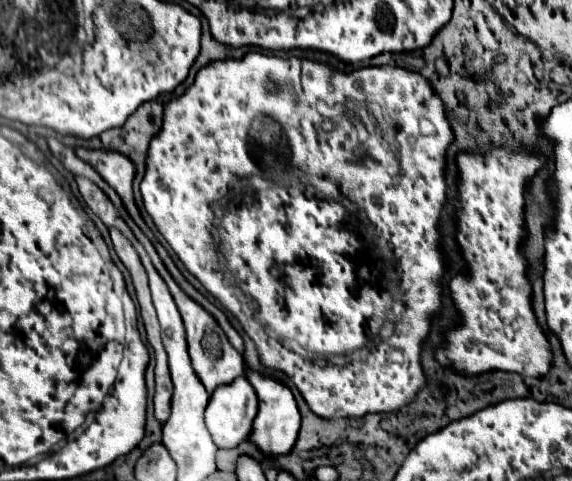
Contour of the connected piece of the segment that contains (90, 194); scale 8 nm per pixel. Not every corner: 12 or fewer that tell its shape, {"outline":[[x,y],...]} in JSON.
{"outline":[[75,178],[85,204],[107,228],[123,226],[109,198],[87,178]]}

